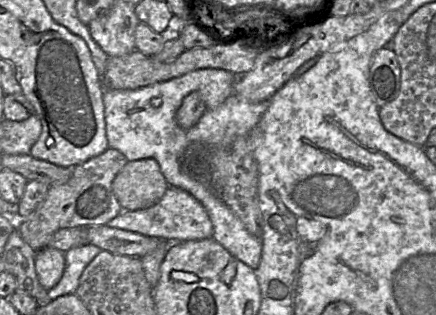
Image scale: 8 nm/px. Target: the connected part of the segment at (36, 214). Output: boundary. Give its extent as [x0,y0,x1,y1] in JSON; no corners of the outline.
[16,147,128,252]

